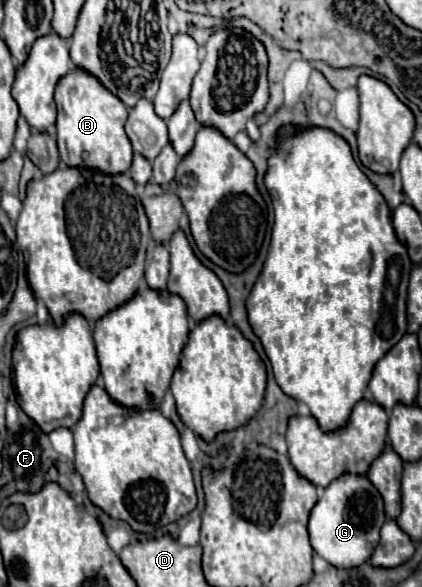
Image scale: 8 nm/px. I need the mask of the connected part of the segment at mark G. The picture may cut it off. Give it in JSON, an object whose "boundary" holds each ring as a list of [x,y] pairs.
{"boundary":[[[343,475],[323,489],[321,499],[309,517],[309,537],[315,553],[337,569],[351,569],[363,565],[373,555],[381,525],[385,523],[383,499],[371,481],[363,475]]]}

